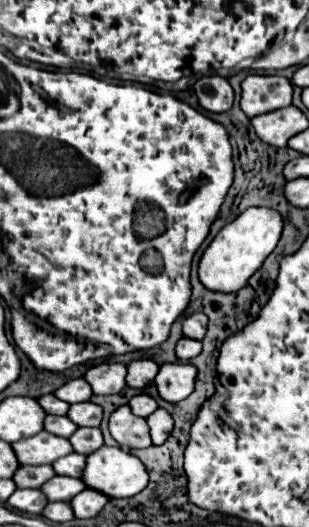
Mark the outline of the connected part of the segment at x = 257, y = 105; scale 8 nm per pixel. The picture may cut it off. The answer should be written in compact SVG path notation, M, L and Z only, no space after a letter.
M250 74L242 82L240 108L248 118L292 104L292 84L282 76Z

